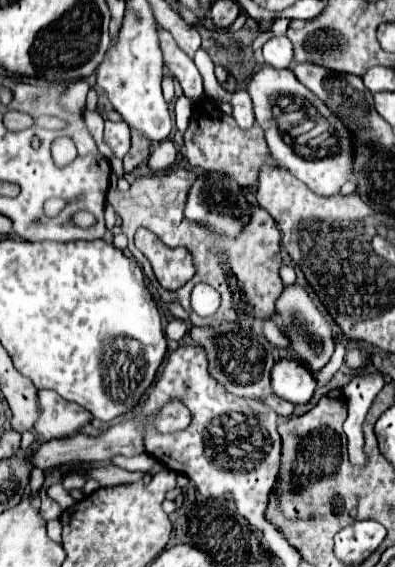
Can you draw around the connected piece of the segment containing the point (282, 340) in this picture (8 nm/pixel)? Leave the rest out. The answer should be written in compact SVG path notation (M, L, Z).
M271 318L271 320L261 320L261 322L263 322L263 334L265 334L265 338L267 338L271 344L279 346L279 348L287 348L287 338L283 336L283 332L281 332L279 324L275 322L275 318Z

